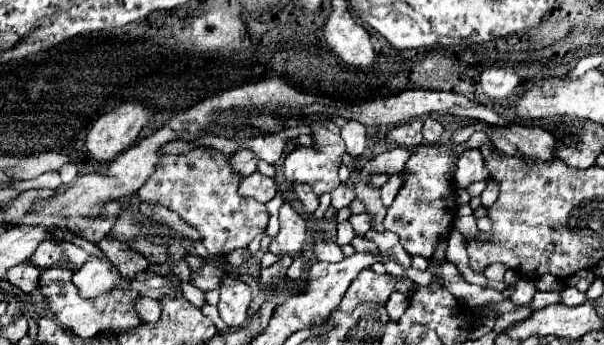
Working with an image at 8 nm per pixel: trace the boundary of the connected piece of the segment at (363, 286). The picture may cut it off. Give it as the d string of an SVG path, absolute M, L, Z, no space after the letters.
M367 269L367 271L359 273L359 277L351 283L339 309L349 315L361 303L371 301L371 303L385 305L391 291L393 291L393 281L389 279L389 275L377 275L371 269Z

